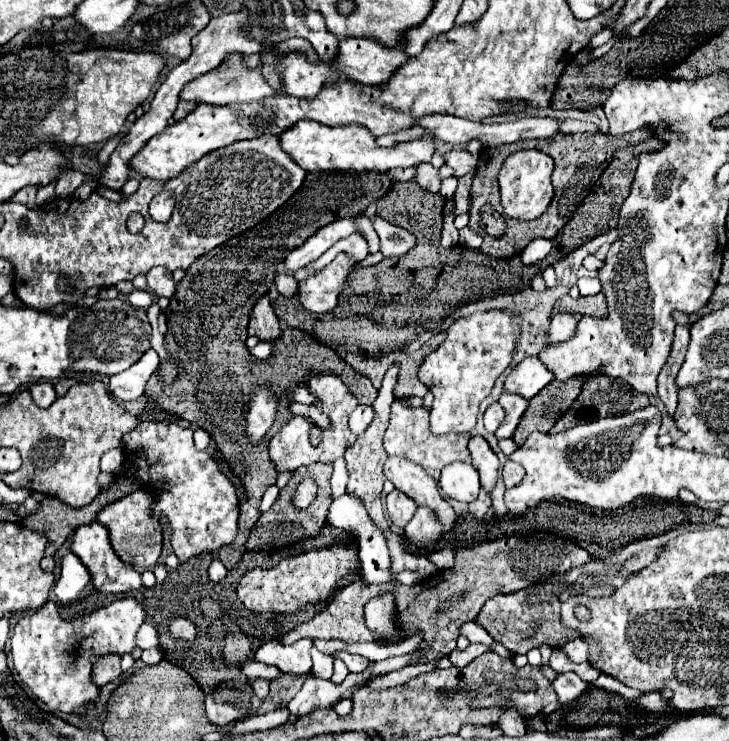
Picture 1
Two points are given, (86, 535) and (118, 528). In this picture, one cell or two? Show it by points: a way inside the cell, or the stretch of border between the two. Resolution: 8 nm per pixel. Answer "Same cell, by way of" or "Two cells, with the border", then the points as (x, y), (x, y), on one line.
Two cells, with the border (95, 521), (108, 528), (109, 542), (112, 544), (117, 556), (135, 570), (141, 570)

